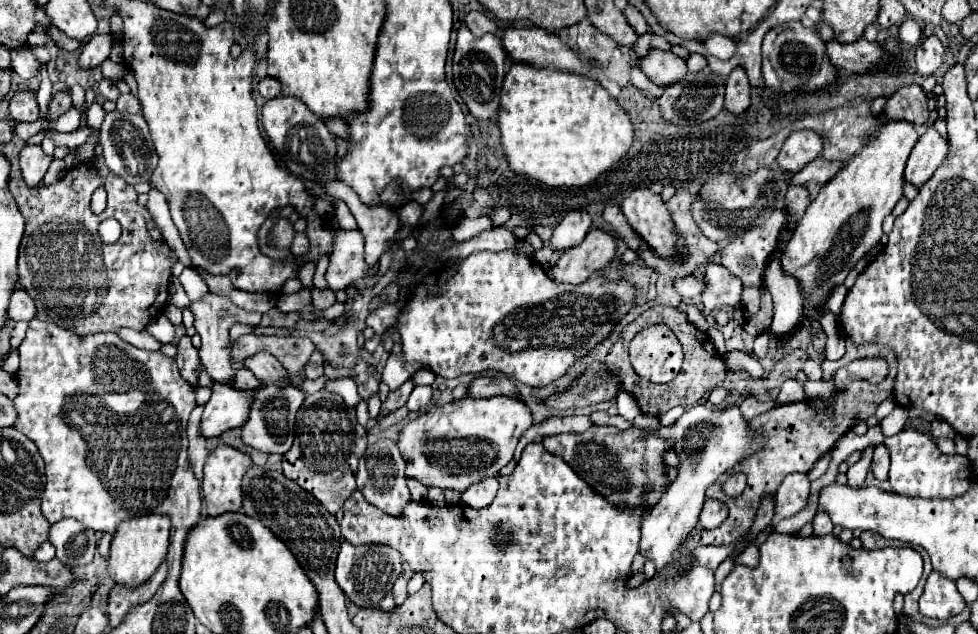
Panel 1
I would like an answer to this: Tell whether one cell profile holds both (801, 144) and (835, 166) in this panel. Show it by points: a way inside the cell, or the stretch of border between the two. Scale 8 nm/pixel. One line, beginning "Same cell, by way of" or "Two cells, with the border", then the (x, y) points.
Two cells, with the border (787, 174), (796, 174), (798, 173), (798, 171), (802, 171), (804, 167), (808, 166), (808, 163), (811, 163), (814, 159), (820, 158), (822, 156)

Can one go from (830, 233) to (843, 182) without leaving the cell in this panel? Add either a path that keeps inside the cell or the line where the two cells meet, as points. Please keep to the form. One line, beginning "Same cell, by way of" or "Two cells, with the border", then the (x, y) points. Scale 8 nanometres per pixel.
Same cell, by way of (828, 206)

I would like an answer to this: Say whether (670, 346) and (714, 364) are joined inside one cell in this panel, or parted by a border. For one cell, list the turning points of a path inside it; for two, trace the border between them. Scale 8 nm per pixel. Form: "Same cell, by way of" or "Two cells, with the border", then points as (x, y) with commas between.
Two cells, with the border (674, 378), (682, 368), (683, 350), (681, 350), (681, 343), (672, 333), (672, 330), (669, 330), (668, 326), (662, 324), (653, 325)

